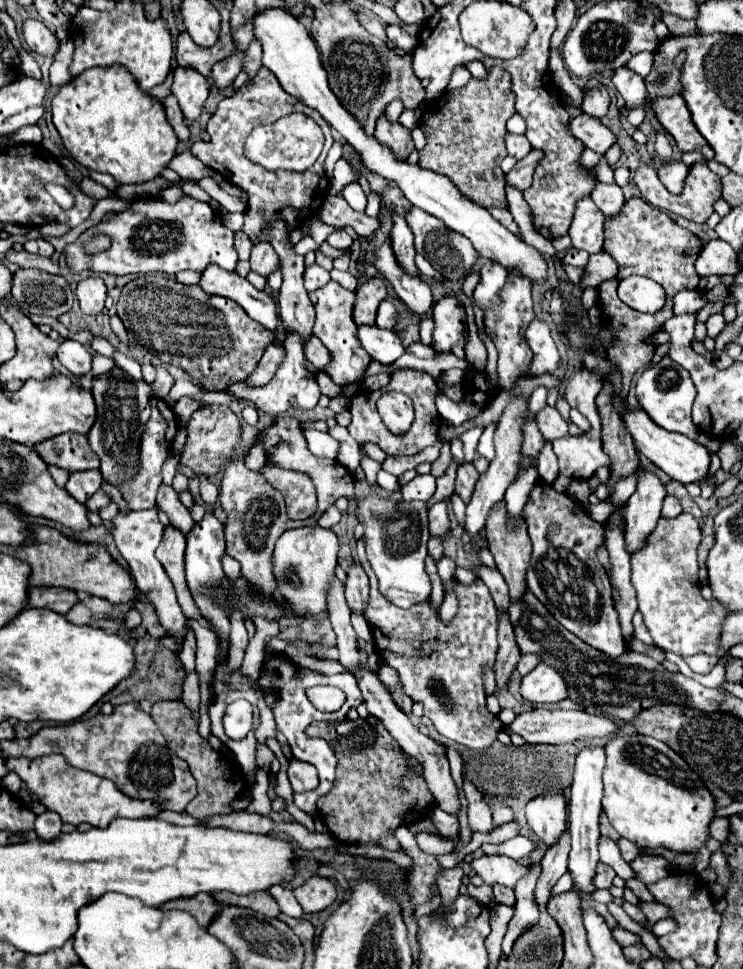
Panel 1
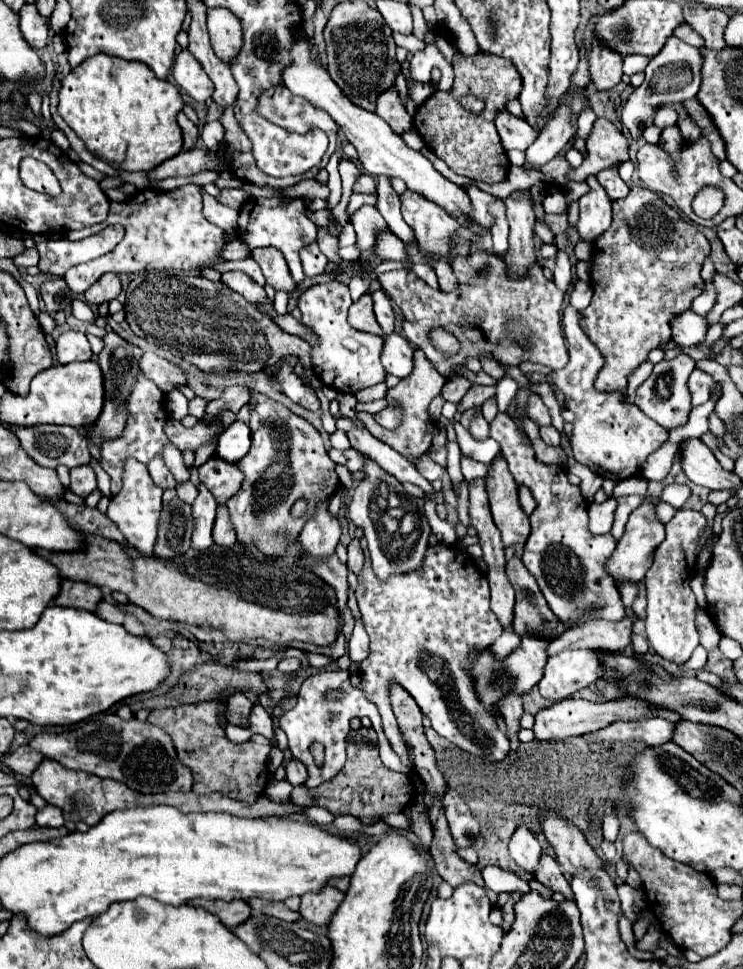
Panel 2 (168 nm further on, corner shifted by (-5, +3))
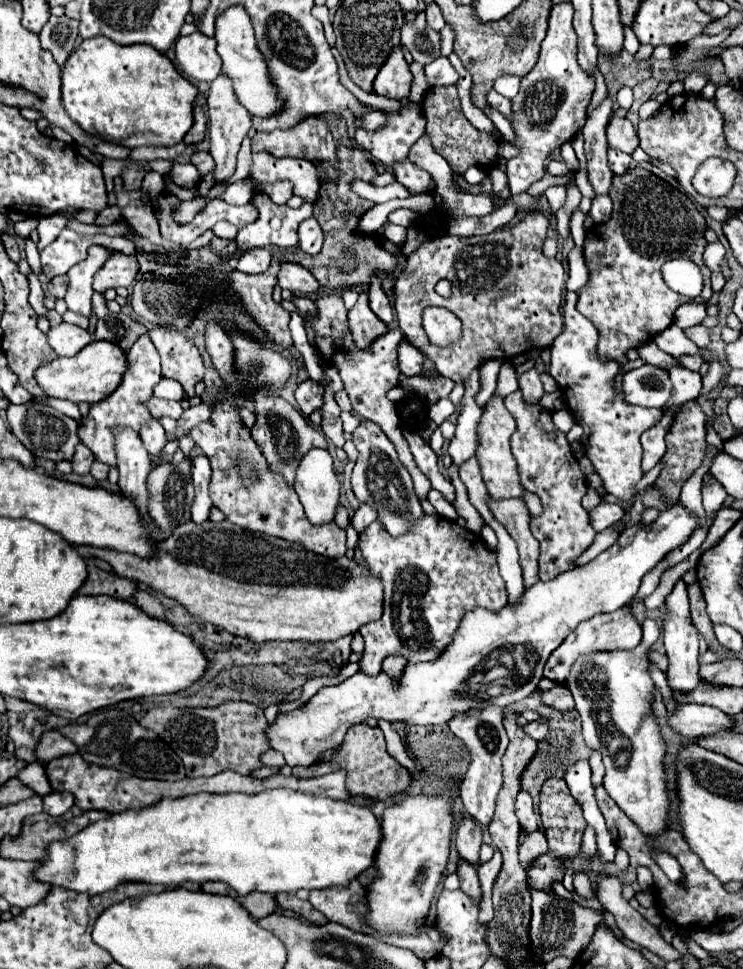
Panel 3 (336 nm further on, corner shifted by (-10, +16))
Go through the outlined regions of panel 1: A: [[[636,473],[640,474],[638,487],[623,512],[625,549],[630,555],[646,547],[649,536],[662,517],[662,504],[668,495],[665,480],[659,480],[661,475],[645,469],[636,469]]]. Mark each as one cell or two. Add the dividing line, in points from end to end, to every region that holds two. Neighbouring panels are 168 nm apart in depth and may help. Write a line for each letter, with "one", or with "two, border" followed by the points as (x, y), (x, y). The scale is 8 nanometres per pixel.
A: one

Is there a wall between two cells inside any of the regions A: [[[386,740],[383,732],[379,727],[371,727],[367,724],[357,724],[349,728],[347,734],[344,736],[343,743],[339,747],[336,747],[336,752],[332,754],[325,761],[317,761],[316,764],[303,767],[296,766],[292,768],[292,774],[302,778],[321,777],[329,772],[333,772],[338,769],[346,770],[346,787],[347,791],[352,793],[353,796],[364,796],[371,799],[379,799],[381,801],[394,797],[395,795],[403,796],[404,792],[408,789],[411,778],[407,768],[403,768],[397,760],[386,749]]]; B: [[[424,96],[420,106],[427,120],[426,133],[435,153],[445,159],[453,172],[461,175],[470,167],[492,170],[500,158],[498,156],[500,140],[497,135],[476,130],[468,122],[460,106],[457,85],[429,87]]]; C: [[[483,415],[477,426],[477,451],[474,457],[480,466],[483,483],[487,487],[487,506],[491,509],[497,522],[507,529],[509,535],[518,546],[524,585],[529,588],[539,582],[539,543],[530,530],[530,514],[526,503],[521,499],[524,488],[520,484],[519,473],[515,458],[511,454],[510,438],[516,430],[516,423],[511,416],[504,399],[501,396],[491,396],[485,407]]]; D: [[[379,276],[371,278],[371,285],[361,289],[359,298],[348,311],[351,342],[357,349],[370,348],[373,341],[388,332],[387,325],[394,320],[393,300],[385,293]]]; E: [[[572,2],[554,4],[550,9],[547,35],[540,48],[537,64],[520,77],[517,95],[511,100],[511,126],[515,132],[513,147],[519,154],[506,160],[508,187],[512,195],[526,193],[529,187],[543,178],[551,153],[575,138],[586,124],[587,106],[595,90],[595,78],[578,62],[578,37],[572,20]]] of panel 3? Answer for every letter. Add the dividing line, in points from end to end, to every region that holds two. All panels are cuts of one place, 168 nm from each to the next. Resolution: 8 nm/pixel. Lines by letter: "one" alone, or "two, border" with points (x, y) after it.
A: one
B: one
C: two, border (488, 495), (494, 499), (520, 498)
D: two, border (366, 288), (368, 307), (386, 325)
E: one

